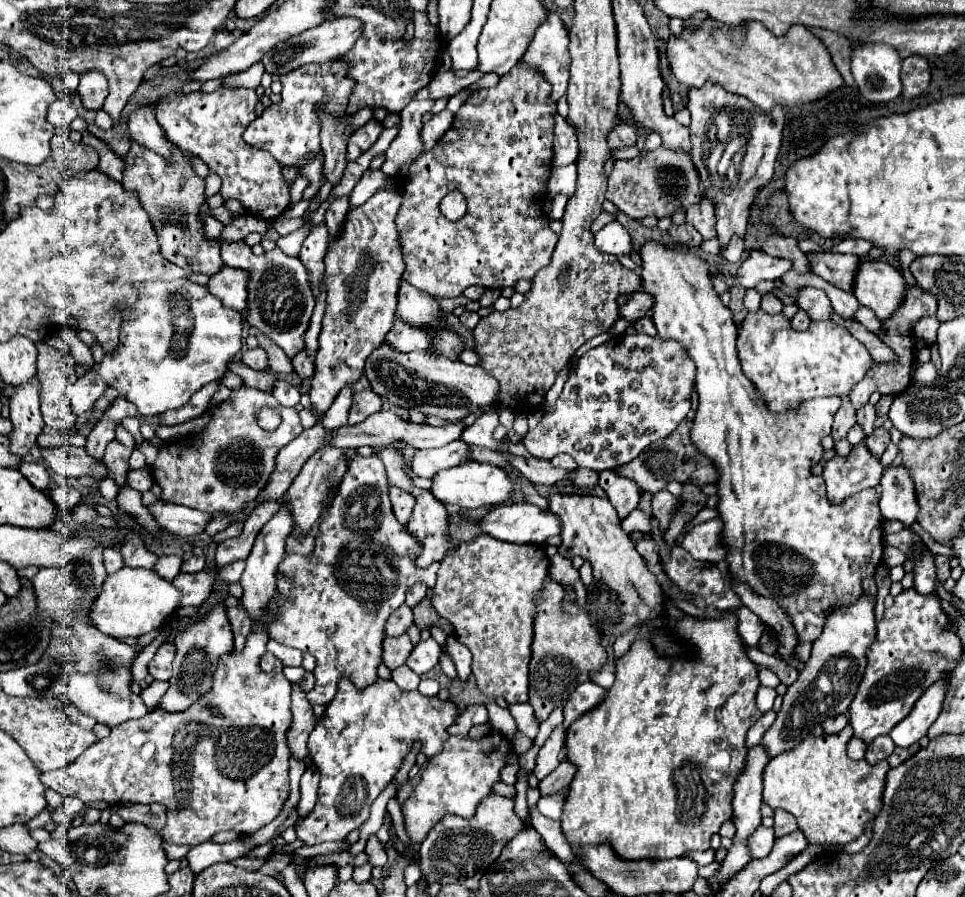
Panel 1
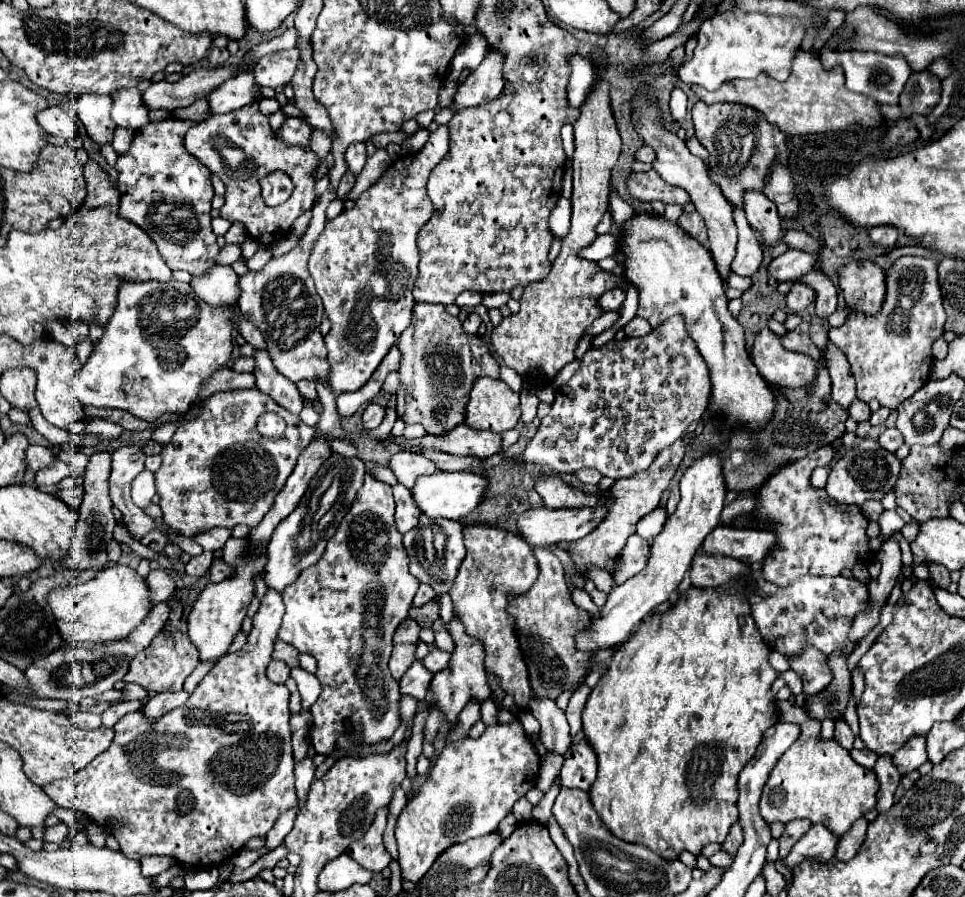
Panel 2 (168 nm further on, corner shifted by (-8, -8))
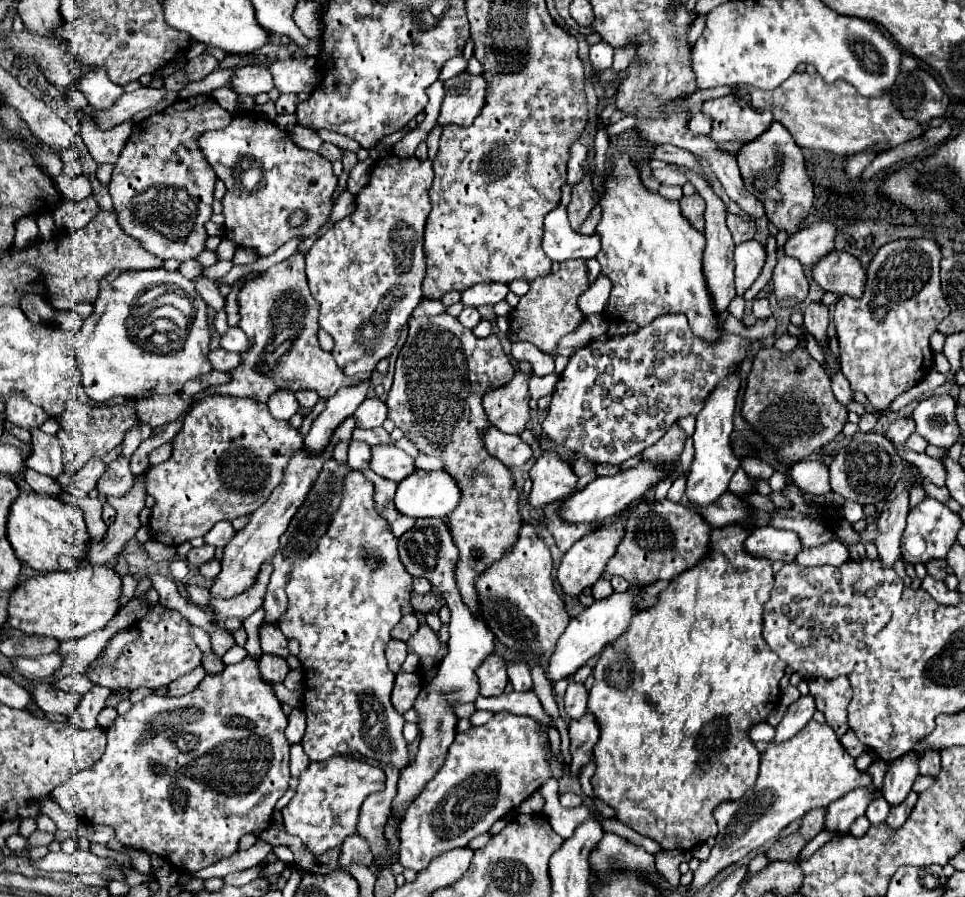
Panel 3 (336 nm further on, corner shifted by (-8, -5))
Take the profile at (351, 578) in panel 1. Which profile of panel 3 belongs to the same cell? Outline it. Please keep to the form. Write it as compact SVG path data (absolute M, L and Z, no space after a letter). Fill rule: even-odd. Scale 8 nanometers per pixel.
M352 470L344 478L340 508L332 514L328 530L318 540L316 550L306 560L294 562L290 568L290 578L286 582L288 610L282 616L282 622L278 622L278 628L286 638L300 642L298 660L304 668L302 710L306 712L308 720L306 734L300 744L306 756L314 762L326 760L330 756L360 752L366 758L378 760L382 764L382 770L386 772L384 790L374 792L366 798L358 818L358 832L362 832L362 836L370 842L374 856L386 850L386 842L382 840L382 826L388 820L392 808L398 776L410 764L406 740L402 736L404 718L394 710L394 706L390 706L394 672L386 666L384 658L384 646L390 640L390 630L402 620L402 616L410 612L410 592L412 576L406 572L398 558L398 538L390 534L386 520L374 514L374 486L370 486L370 482L358 470ZM332 630L338 630L338 640L332 640L336 642L334 646L330 646L330 636L334 636L330 634Z

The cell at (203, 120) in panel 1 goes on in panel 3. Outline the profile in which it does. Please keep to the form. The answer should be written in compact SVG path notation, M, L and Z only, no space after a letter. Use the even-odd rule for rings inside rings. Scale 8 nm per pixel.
M242 112L234 116L226 130L204 134L198 142L216 176L228 188L222 198L224 238L234 242L236 248L252 248L258 256L268 256L290 238L314 236L330 218L332 194L338 188L332 164L318 158L316 152L296 146L290 134L276 128L272 120L260 118L254 112ZM250 168L260 170L258 182L244 178ZM294 210L308 212L308 224L290 228L288 216Z

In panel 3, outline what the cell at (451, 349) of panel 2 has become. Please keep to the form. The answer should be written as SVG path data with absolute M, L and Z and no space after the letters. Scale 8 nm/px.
M440 314L440 316L420 316L410 320L408 340L402 346L398 360L396 360L396 372L394 372L394 384L388 392L388 418L394 422L396 428L404 432L404 438L416 444L416 448L422 454L430 454L442 460L444 470L458 482L460 488L460 502L458 506L446 516L446 524L452 536L454 546L460 552L460 558L454 568L454 580L460 590L462 600L470 606L474 616L478 616L478 594L474 590L474 578L490 566L490 562L496 562L518 538L518 530L522 524L522 518L518 514L518 490L514 486L514 478L506 466L502 466L500 460L488 454L484 448L482 436L488 428L492 428L482 398L486 392L496 390L510 382L516 368L512 366L510 358L506 356L500 338L496 334L490 334L488 338L478 340L472 330L464 328L454 316Z

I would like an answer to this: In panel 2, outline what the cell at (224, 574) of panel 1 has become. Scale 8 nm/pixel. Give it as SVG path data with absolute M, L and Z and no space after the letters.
M222 559L212 563L212 567L210 567L210 581L212 583L220 583L220 581L226 581L230 577L234 577L234 569L230 565L226 565Z

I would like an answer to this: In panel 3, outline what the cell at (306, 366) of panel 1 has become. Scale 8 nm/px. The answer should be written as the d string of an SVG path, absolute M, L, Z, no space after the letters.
M302 390L296 394L296 400L302 408L314 408L318 402L318 394L314 394L312 390Z

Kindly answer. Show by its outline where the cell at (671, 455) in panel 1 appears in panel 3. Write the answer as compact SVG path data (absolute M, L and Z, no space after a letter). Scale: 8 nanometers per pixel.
M800 340L792 354L784 354L778 348L762 348L752 362L742 402L742 416L746 420L758 420L758 432L768 446L778 448L778 456L786 462L796 462L818 452L848 422L846 408L830 390L828 374L810 358L804 344L806 340Z

